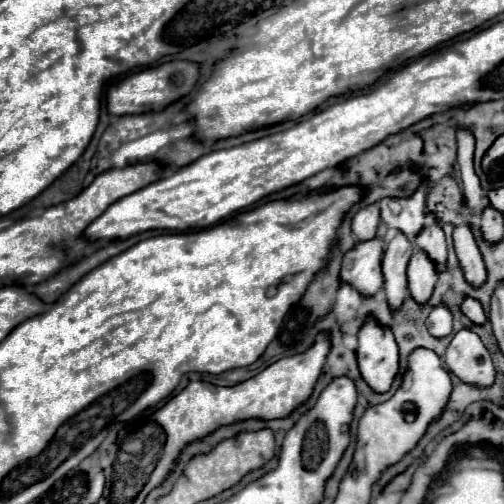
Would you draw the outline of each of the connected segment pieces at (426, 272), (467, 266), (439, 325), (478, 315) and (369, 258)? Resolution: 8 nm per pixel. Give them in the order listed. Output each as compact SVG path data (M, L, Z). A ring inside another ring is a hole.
M418 252L410 258L406 274L408 274L408 292L410 292L412 300L418 304L426 304L430 300L434 284L438 280L434 262L424 252Z
M466 222L458 224L454 228L454 250L464 274L464 280L472 286L478 288L486 282L486 266L480 256L480 250L476 246L476 240L470 232L470 226Z
M436 306L428 320L426 320L426 328L434 338L444 338L452 332L452 314L446 306Z
M466 298L464 304L462 304L462 314L468 316L476 326L484 326L486 322L486 316L484 316L484 310L480 306L480 302L476 302L474 298Z
M382 238L358 242L342 260L340 280L358 290L360 296L370 298L382 290Z

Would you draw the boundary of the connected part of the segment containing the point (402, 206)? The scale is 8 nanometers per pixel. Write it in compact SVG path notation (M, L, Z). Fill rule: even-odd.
M426 184L418 188L418 192L410 198L384 198L380 200L380 210L382 210L382 222L386 228L396 228L402 234L420 234L426 222ZM390 202L396 202L398 208L394 210Z

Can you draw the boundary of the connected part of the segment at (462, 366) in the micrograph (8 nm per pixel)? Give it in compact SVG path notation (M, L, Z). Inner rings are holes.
M460 330L458 334L454 334L446 350L444 364L464 384L480 388L494 384L494 366L490 354L480 338L468 330Z

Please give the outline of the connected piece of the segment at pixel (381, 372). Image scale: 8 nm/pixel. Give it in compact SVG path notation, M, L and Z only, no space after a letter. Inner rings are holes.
M366 320L366 324L358 332L356 356L358 356L360 374L366 380L366 384L378 394L388 392L392 382L394 382L394 376L398 372L398 366L400 366L400 362L398 362L398 344L396 344L392 332L386 326L380 326L376 320Z

